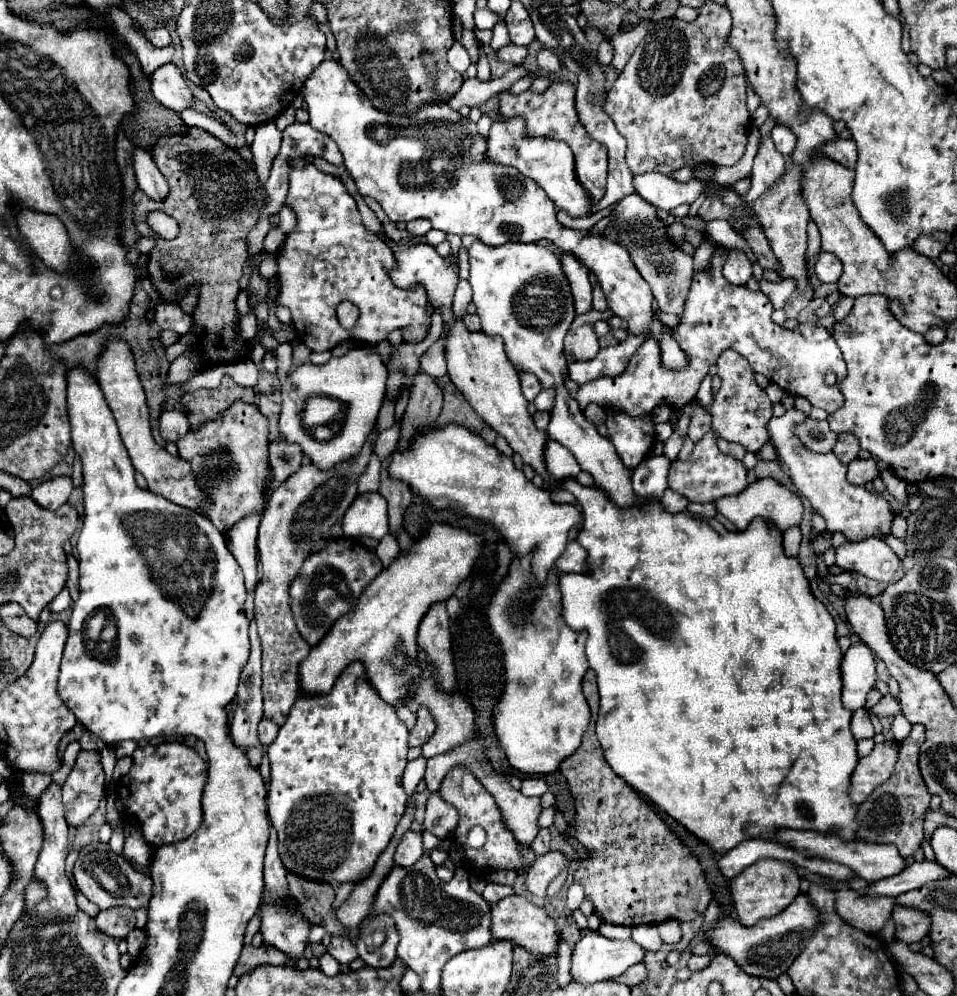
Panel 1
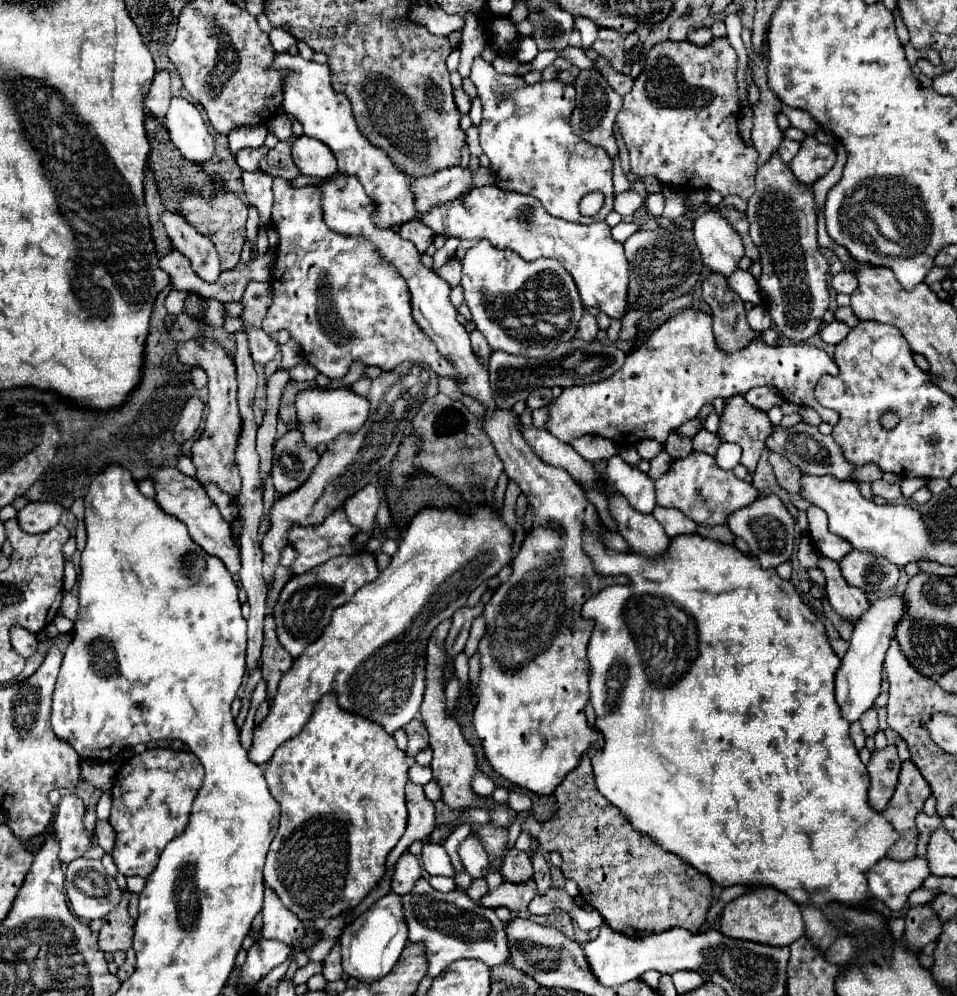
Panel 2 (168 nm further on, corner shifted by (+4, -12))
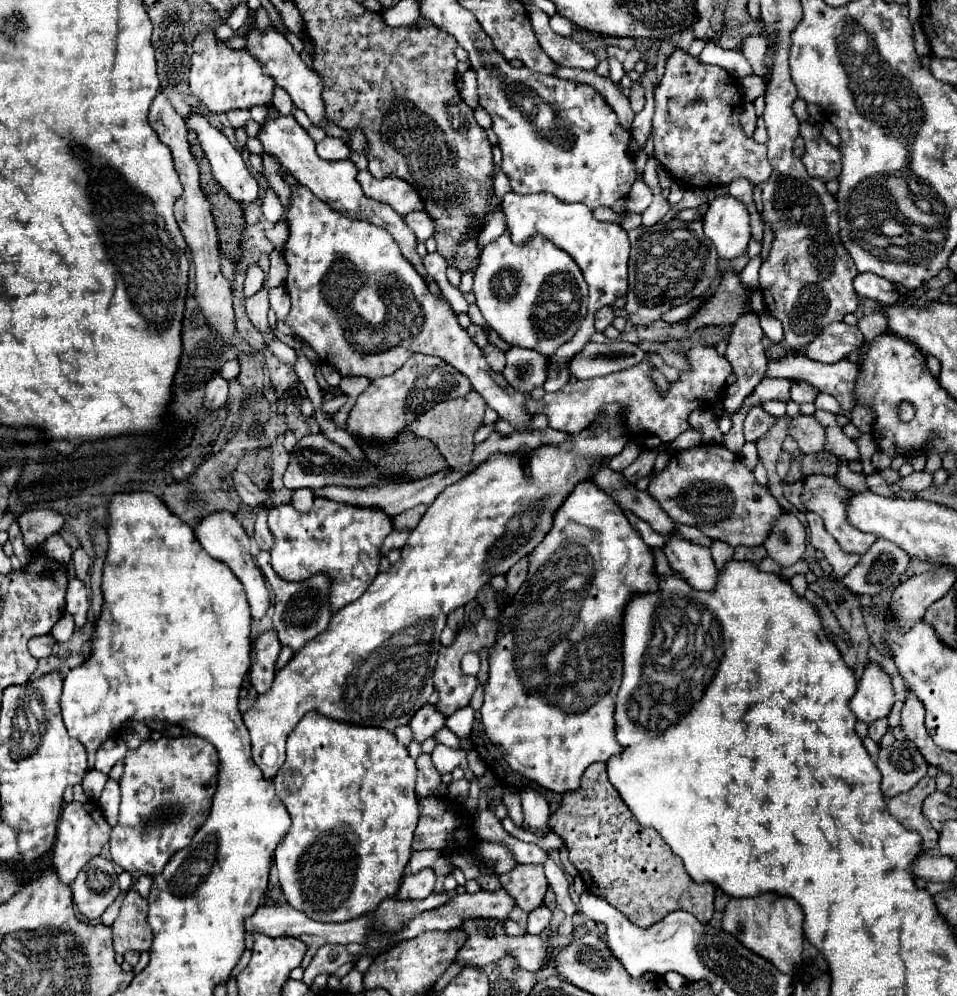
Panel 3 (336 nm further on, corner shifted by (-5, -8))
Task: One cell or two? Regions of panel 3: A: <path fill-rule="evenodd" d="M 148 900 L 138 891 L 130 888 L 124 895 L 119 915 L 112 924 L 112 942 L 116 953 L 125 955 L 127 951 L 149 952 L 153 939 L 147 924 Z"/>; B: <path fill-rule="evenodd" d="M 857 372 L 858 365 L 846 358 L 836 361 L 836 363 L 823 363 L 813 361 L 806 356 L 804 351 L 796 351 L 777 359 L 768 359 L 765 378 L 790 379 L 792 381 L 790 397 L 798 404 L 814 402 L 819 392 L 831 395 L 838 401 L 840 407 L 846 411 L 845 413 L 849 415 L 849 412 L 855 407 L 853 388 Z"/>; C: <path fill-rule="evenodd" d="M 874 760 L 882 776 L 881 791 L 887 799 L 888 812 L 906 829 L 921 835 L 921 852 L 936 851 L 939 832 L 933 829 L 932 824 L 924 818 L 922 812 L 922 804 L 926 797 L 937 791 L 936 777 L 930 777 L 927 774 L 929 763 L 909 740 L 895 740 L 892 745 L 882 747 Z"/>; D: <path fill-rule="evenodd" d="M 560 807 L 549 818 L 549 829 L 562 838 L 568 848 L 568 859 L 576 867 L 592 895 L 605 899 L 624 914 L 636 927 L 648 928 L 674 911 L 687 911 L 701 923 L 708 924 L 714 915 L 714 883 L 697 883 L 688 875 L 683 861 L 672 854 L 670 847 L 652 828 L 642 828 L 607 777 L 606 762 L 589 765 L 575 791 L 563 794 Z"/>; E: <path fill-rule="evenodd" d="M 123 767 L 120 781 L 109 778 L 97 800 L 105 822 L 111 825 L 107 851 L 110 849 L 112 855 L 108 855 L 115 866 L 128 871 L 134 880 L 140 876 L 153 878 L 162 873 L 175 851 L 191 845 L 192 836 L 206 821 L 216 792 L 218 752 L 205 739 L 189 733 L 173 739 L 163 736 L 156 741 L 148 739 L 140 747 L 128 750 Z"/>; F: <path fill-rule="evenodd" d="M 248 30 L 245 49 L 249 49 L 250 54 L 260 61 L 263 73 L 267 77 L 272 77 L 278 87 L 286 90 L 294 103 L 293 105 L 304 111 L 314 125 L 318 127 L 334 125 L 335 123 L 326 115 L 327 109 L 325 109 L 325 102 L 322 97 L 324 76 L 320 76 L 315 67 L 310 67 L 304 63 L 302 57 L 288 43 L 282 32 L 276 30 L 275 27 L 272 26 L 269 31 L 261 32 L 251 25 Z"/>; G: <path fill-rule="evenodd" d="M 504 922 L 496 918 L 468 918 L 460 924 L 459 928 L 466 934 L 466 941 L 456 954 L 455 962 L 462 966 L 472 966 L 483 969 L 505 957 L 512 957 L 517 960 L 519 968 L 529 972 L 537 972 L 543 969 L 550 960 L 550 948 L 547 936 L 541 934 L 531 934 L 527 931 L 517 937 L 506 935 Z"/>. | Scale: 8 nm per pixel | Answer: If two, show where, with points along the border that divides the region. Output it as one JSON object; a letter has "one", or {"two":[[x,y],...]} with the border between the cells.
{"A":"one","B":{"two":[[792,382],[807,382],[818,392]]},"C":{"two":[[926,773],[906,791],[896,794],[887,800]]},"D":"one","E":{"two":[[119,782],[120,801],[118,816],[112,828]]},"F":"one","G":"one"}

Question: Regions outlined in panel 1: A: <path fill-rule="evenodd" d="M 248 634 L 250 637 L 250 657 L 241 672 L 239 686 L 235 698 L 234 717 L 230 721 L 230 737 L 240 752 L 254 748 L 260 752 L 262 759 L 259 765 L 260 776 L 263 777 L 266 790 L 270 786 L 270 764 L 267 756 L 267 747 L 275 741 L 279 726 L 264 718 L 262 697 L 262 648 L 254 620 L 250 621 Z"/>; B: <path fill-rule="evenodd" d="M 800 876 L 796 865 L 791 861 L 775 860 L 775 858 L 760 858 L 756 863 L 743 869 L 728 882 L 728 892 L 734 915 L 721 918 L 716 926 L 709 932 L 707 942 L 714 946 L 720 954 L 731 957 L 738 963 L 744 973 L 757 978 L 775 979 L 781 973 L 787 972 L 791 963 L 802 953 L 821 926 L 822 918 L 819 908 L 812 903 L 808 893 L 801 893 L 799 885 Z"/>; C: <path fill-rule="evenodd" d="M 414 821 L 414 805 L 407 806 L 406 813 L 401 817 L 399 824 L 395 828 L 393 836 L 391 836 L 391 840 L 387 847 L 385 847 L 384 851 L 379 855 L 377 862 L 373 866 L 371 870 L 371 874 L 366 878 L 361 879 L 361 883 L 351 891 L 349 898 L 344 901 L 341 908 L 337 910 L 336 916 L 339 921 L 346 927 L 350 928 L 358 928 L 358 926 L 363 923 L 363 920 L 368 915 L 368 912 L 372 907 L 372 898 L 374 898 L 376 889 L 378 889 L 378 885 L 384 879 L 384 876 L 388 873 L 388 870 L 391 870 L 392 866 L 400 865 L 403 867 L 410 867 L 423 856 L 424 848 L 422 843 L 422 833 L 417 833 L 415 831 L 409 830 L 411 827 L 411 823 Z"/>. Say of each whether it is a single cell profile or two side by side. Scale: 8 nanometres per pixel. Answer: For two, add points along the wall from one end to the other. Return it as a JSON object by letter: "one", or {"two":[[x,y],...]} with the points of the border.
{"A":{"two":[[264,718],[257,725],[257,738],[266,747]]},"B":{"two":[[800,892],[779,912],[770,917],[761,918],[750,926],[742,924],[734,916]]},"C":{"two":[[408,829],[396,845],[393,853],[394,864]]}}

